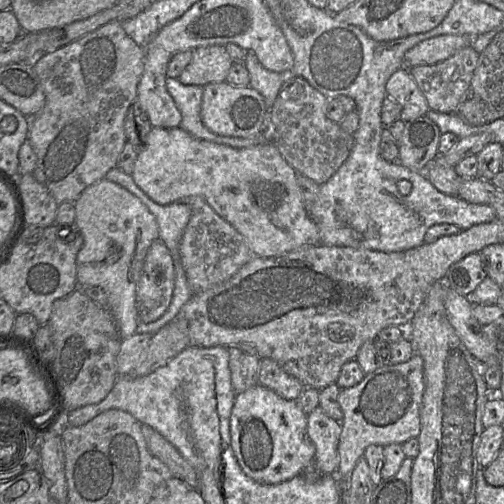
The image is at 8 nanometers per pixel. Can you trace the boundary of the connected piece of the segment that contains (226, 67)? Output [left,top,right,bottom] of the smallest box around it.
[178,45,233,86]

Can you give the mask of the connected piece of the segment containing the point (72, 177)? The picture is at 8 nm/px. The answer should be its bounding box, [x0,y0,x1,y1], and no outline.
[28,21,144,205]

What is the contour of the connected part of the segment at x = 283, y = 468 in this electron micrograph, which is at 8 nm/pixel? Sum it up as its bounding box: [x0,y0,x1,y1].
[230,384,315,484]

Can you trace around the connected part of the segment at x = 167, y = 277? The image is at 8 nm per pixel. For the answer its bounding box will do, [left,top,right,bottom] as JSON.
[137,239,175,323]

